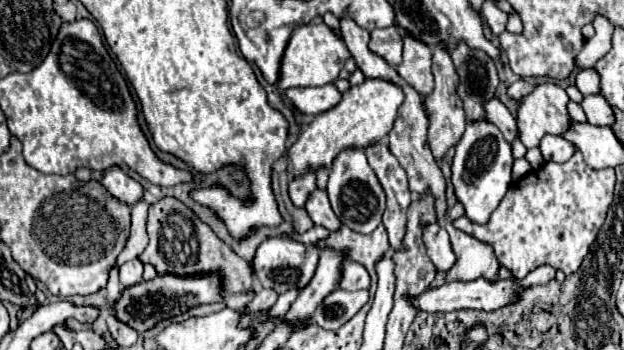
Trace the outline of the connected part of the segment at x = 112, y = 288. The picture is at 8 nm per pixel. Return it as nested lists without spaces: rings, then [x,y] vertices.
[[[113,268],[111,278],[109,278],[109,284],[107,284],[107,302],[109,302],[109,306],[111,306],[111,308],[113,308],[115,300],[119,300],[119,292],[121,292],[119,272],[117,272],[117,268]]]

